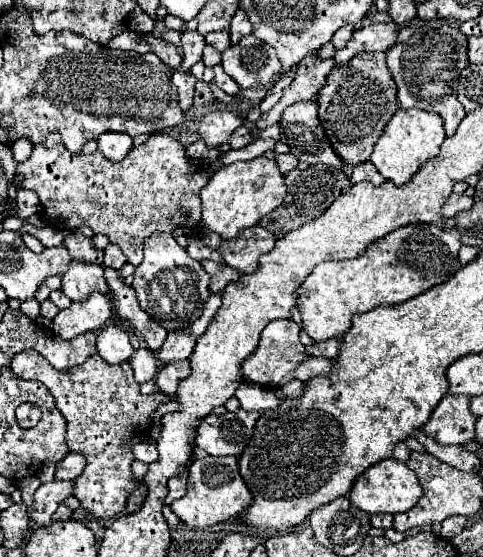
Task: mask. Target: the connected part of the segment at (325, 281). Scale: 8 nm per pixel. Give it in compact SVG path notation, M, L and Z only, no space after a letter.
M404 225L378 239L364 255L348 261L320 263L298 291L298 309L304 331L314 341L342 337L352 327L352 317L378 305L398 305L456 273L456 259L462 246L457 227L449 231L436 225Z

